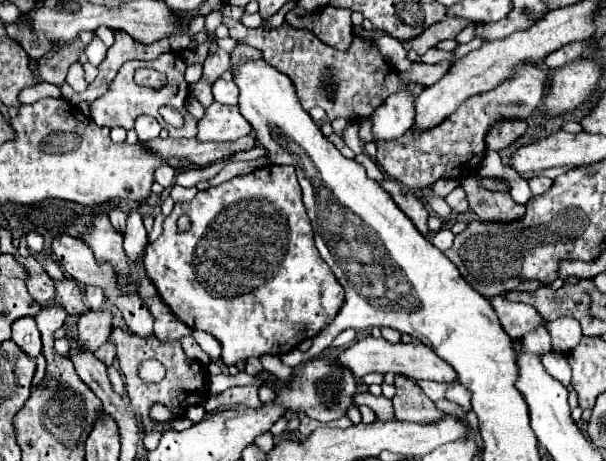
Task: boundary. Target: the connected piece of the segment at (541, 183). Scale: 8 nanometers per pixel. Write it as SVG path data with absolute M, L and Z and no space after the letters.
M532 178L528 182L528 186L530 186L530 190L532 190L534 196L540 196L540 194L544 194L552 186L552 180L550 178Z

